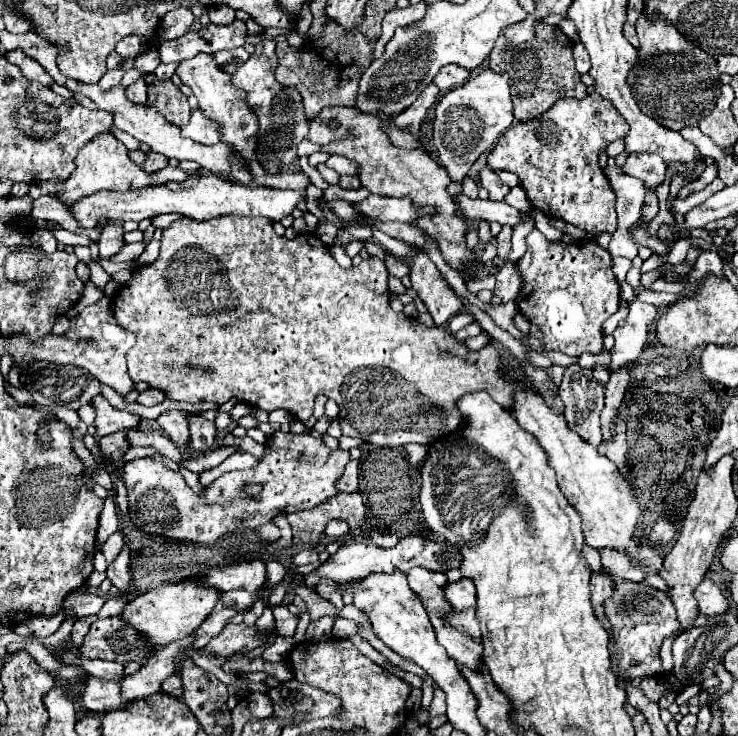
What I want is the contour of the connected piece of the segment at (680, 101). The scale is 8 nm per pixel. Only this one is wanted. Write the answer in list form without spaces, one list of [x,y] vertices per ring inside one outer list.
[[[639,16],[635,28],[639,38],[639,58],[631,68],[629,82],[639,108],[669,130],[697,126],[697,122],[713,110],[721,94],[715,58],[697,46],[691,46],[691,42],[687,42],[673,26],[667,26],[667,22]]]

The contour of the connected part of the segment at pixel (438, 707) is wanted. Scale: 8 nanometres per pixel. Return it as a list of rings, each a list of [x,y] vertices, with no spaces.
[[[434,685],[433,700],[429,709],[431,718],[435,714],[444,714],[446,712],[445,693],[437,685]]]

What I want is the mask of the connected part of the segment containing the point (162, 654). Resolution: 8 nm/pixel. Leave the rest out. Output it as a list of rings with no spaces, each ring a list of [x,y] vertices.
[[[187,636],[179,642],[171,642],[165,648],[157,650],[155,654],[151,654],[139,668],[137,674],[133,676],[125,676],[121,680],[121,696],[127,700],[135,700],[135,698],[147,698],[155,692],[161,692],[161,682],[175,674],[175,662],[183,656],[183,650],[187,654],[187,650],[191,650],[195,642],[195,636]]]

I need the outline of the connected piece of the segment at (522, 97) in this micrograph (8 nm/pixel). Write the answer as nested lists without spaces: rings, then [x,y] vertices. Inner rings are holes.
[[[539,24],[535,38],[523,42],[511,50],[493,50],[489,56],[489,68],[509,74],[511,78],[511,100],[513,114],[517,120],[531,120],[549,110],[559,98],[587,96],[587,86],[581,82],[581,74],[575,70],[573,42],[565,36],[559,26]]]

